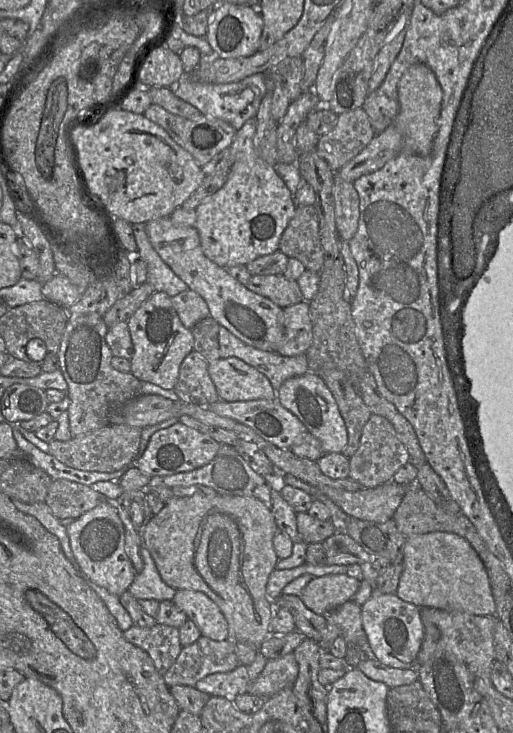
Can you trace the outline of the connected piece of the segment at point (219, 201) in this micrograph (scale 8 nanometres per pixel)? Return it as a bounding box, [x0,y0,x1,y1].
[195,118,295,268]

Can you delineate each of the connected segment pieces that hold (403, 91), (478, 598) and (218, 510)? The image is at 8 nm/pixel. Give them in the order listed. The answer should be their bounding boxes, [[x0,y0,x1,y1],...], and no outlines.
[[335,64,442,182],[396,532,496,616],[141,494,279,646]]

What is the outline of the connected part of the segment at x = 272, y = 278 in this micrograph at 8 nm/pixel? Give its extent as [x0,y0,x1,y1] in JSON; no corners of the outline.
[246,274,304,309]

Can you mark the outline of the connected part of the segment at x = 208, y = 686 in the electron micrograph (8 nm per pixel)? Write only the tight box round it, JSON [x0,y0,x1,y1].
[194,665,250,702]

